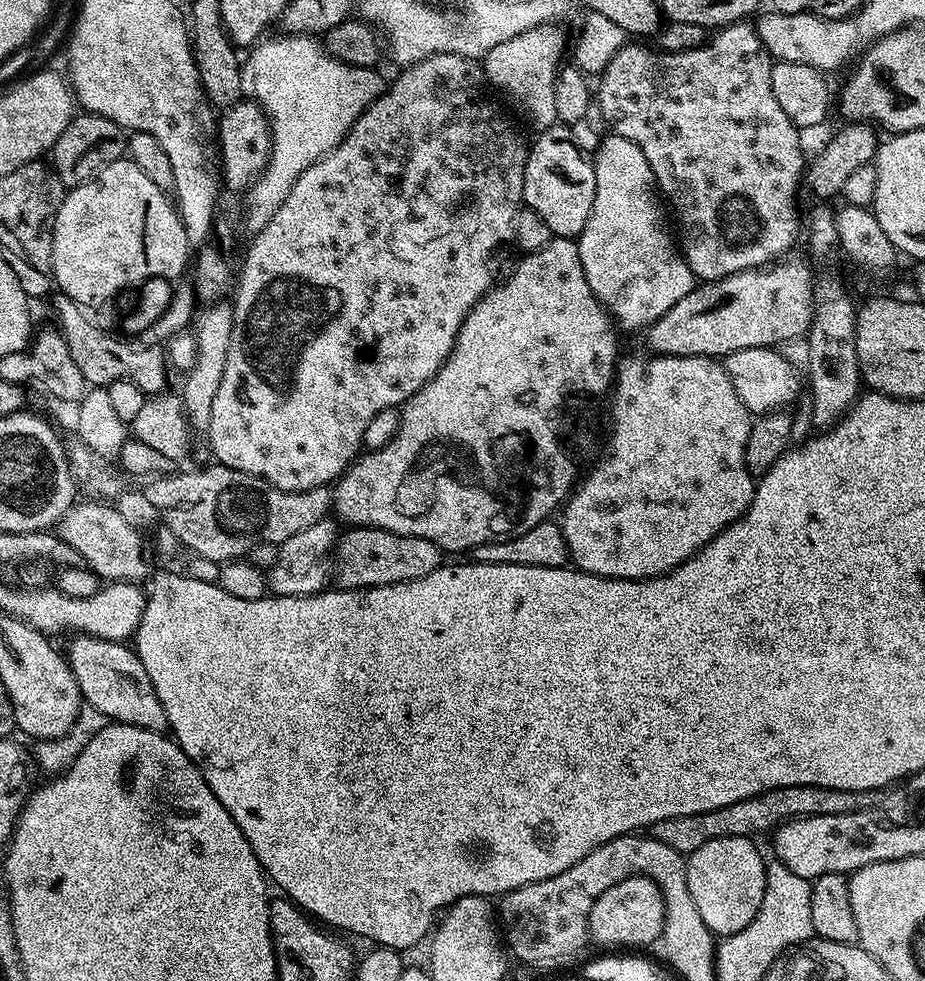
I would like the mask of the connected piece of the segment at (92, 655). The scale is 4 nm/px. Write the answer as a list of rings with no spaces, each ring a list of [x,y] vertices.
[[[76,634],[69,640],[72,641],[66,647],[66,659],[87,707],[102,710],[109,721],[118,724],[129,724],[155,732],[164,732],[168,728],[166,710],[136,651],[127,643],[97,636]]]

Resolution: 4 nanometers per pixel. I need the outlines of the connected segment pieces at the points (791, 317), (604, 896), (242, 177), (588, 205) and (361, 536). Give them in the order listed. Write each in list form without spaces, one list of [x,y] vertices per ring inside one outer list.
[[[784,258],[775,264],[762,268],[751,268],[745,272],[732,274],[722,280],[697,283],[695,288],[681,298],[675,306],[670,306],[647,329],[649,353],[658,356],[711,356],[723,358],[734,350],[747,348],[770,348],[789,341],[799,341],[812,324],[812,282],[814,272],[808,269],[804,260]]]
[[[631,876],[618,886],[610,886],[594,902],[588,915],[587,935],[593,936],[608,950],[644,950],[647,944],[661,939],[664,934],[666,906],[662,890],[653,880],[645,876]]]
[[[242,98],[223,109],[218,116],[218,155],[222,165],[222,184],[232,192],[251,188],[272,157],[272,126],[268,116],[254,100]]]
[[[544,130],[539,133],[536,145],[531,145],[528,154],[528,165],[524,175],[524,204],[550,226],[553,237],[576,238],[586,226],[590,218],[590,210],[594,206],[594,166],[592,156],[584,153],[572,140],[567,140],[557,130]]]
[[[381,528],[347,529],[348,533],[339,537],[334,549],[334,572],[340,575],[341,589],[381,588],[402,582],[414,582],[426,578],[434,569],[441,567],[442,549],[426,538],[414,538],[394,534]]]

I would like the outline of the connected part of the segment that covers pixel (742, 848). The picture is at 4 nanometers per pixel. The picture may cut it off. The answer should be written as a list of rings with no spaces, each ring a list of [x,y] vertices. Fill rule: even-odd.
[[[747,836],[742,838],[714,838],[714,842],[706,842],[706,846],[698,846],[687,856],[688,869],[686,882],[690,882],[690,895],[694,897],[694,906],[698,906],[698,914],[702,914],[702,922],[717,937],[735,936],[758,914],[758,906],[762,906],[762,894],[766,890],[766,860],[760,857],[753,841]]]

